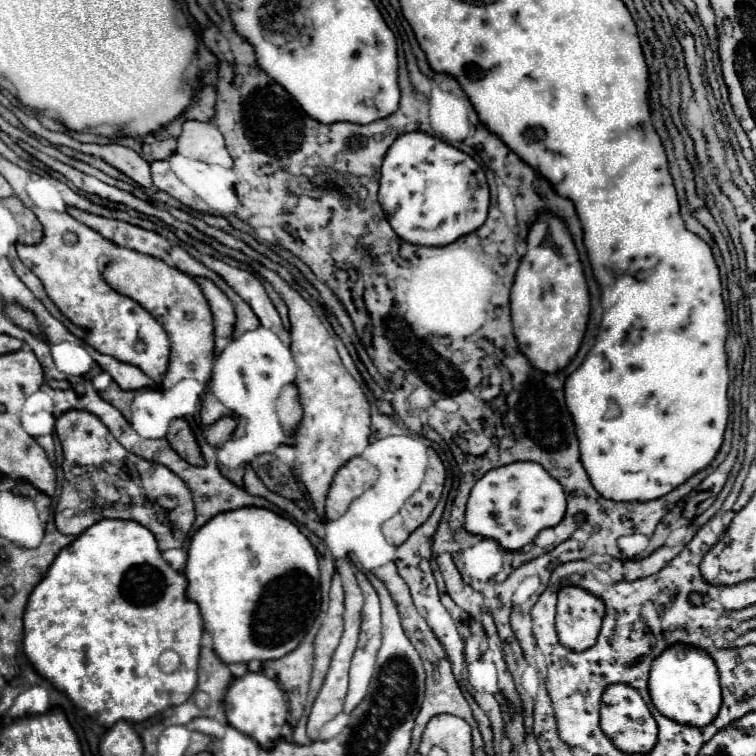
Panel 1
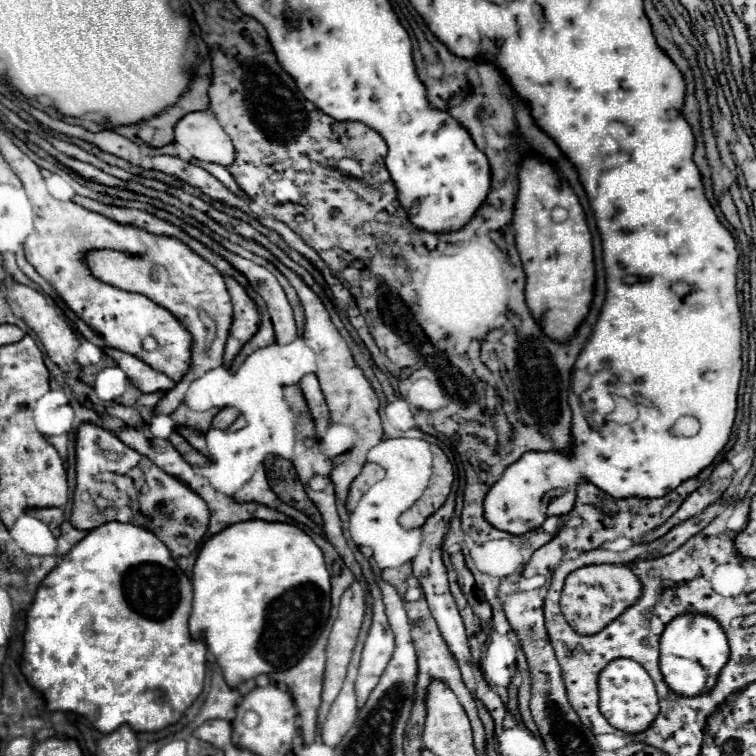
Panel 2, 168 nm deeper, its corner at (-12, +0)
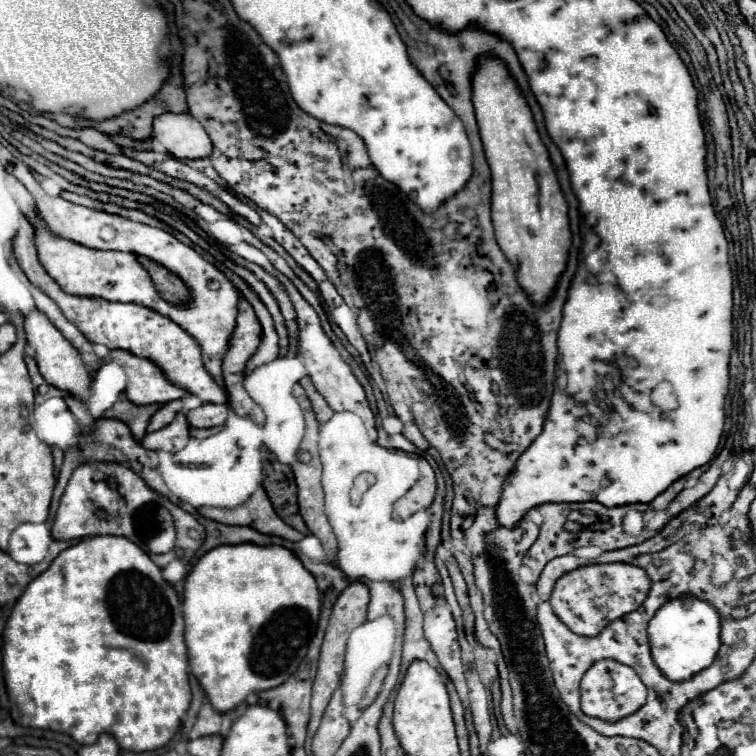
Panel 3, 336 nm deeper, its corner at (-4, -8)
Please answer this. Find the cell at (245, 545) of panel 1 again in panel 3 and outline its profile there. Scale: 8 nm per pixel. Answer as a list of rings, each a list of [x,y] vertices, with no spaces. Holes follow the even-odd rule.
[[[236,544],[236,546],[220,546],[220,548],[210,550],[208,554],[204,554],[196,562],[196,566],[190,570],[190,574],[186,578],[186,586],[184,586],[184,622],[186,622],[184,640],[186,640],[186,648],[188,648],[192,674],[198,678],[212,708],[220,714],[226,714],[226,712],[234,710],[238,704],[242,704],[248,694],[252,694],[252,692],[258,694],[262,690],[270,690],[270,688],[276,688],[282,682],[286,682],[296,672],[298,664],[302,662],[302,658],[308,652],[308,642],[312,640],[312,636],[316,632],[318,616],[320,616],[320,592],[318,592],[316,580],[290,550],[286,550],[282,546],[256,548],[256,544]]]

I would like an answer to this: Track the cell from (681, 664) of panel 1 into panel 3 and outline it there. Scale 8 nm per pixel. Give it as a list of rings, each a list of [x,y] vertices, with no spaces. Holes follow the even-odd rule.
[[[696,596],[672,598],[664,602],[654,618],[648,622],[648,638],[652,648],[652,658],[658,668],[674,682],[688,680],[696,672],[704,670],[714,662],[720,648],[720,614],[718,610]]]

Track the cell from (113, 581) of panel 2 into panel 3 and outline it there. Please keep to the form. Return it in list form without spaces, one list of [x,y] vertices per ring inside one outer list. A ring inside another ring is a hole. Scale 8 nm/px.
[[[94,536],[84,538],[78,544],[66,548],[56,556],[56,560],[48,566],[46,572],[36,576],[18,598],[12,608],[12,614],[2,632],[2,668],[8,698],[12,704],[12,718],[20,726],[42,728],[52,732],[62,732],[72,736],[78,744],[94,744],[102,732],[114,736],[122,750],[132,752],[148,752],[166,746],[180,726],[180,718],[186,714],[190,706],[190,682],[188,682],[188,652],[184,644],[184,620],[180,610],[180,600],[172,584],[162,578],[160,568],[150,560],[150,556],[130,542],[128,538],[118,536]]]

